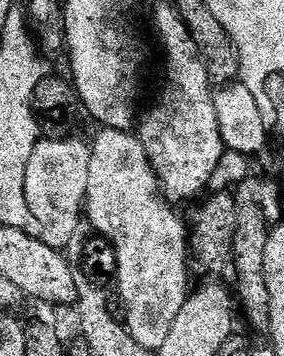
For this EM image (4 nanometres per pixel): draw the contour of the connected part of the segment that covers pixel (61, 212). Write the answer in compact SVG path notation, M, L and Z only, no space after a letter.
M42 138L34 146L34 154L30 154L30 163L26 166L26 206L30 206L30 214L34 214L36 235L46 246L67 249L70 238L81 231L80 220L82 224L88 198L91 153L87 139Z

